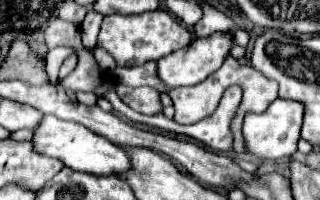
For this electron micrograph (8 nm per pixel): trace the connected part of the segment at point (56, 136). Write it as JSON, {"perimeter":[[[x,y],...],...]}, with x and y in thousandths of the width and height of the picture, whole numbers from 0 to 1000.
{"perimeter":[[[134,575],[122,635],[103,645],[97,725],[128,775],[172,785],[234,855],[272,855],[291,875],[353,875],[353,865],[403,845],[403,795],[378,735],[366,735],[359,715],[347,715],[322,675],[303,675],[247,615],[191,605],[172,575]]]}

